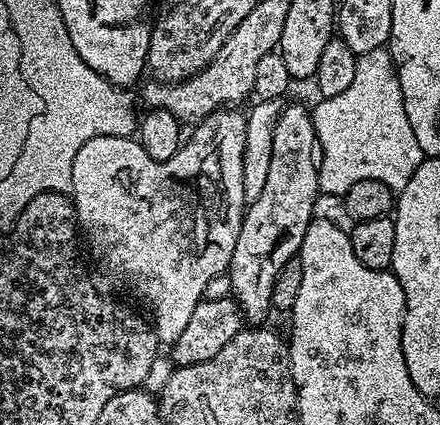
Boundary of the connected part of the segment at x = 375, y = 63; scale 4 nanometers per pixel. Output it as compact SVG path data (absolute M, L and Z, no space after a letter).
M388 49L360 55L351 85L339 96L321 98L318 103L311 113L319 147L317 184L322 195L343 196L359 180L379 180L395 192L407 188L407 180L415 176L423 155L415 132L411 132L407 108L403 108L397 67Z

